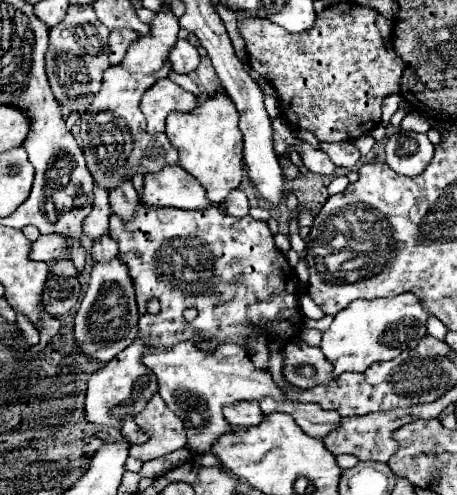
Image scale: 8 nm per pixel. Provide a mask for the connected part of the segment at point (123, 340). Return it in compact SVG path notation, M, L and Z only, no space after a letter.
M118 258L112 260L112 264L96 264L90 276L86 296L74 320L74 340L80 352L86 358L98 360L104 366L114 356L118 356L126 346L130 346L136 340L136 336L138 336L138 308L128 268L124 268L124 264L120 264Z

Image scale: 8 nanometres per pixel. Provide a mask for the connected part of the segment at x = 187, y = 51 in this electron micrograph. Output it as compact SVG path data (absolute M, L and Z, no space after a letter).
M180 38L170 50L170 64L172 64L172 68L176 72L188 74L188 72L196 70L196 66L200 64L200 56L198 56L196 48L188 40Z

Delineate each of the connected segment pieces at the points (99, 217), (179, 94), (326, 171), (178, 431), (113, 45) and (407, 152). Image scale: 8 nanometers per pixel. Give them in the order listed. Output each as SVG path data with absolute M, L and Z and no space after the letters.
M94 188L94 206L82 224L82 234L90 240L106 236L110 232L110 214L108 192L104 192L104 188Z
M170 78L158 80L152 88L148 88L140 100L140 110L144 112L148 120L148 132L164 132L164 122L168 112L180 110L190 112L198 106L198 100L192 92L186 92L178 84L174 84Z
M306 142L294 146L294 150L302 156L302 162L304 162L304 166L306 166L310 172L322 174L322 176L334 176L336 166L334 166L334 162L328 158L326 152L316 150L316 148L312 148L310 144L306 144Z
M158 394L152 396L152 400L134 420L146 432L148 440L144 444L130 446L132 458L140 458L142 462L146 462L184 448L184 424L180 418L176 418L176 414L170 412L170 408L164 404L164 400L160 400Z
M118 28L110 34L110 62L120 64L122 58L126 56L126 50L132 42L138 40L138 34L132 32L130 28Z
M394 130L386 142L386 164L402 176L418 176L430 164L434 146L426 134L412 130Z

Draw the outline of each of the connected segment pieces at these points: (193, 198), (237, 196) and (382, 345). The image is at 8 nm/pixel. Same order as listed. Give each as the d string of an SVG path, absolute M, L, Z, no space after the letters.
M178 164L144 176L142 200L146 206L172 206L182 210L202 210L210 206L204 186Z
M240 188L232 190L232 192L228 194L228 200L224 200L220 208L222 208L226 214L234 216L234 218L238 218L238 216L246 216L248 210L250 210L250 206L248 206L248 198L246 198L246 194L244 194Z
M412 292L388 298L388 300L354 300L344 312L334 316L334 322L324 332L322 352L334 364L334 376L340 372L364 372L374 362L392 360L402 352L410 352L422 338L428 336L426 322L430 314L424 302Z

